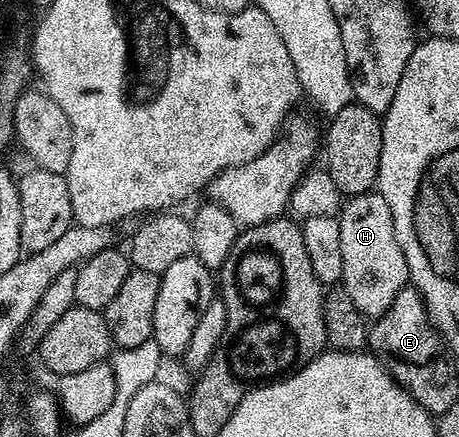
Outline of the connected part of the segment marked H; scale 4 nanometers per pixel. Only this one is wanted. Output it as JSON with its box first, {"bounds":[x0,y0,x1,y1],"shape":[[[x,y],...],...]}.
{"bounds":[337,190,411,318],"shape":[[[372,190],[350,197],[337,217],[341,226],[341,262],[343,279],[341,287],[353,298],[353,306],[368,318],[378,318],[393,306],[393,298],[408,287],[411,275],[405,254],[393,230],[393,214],[389,202]]]}

